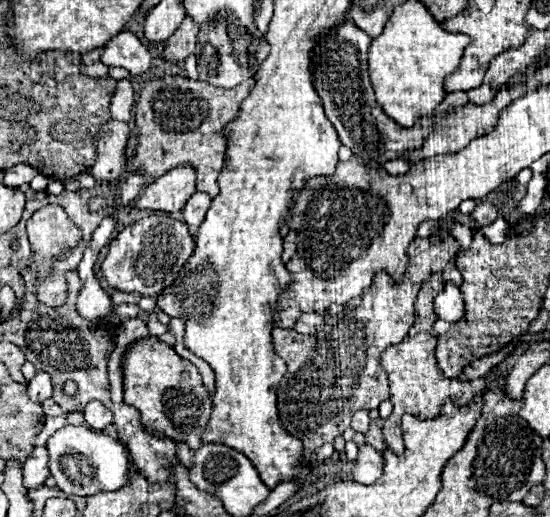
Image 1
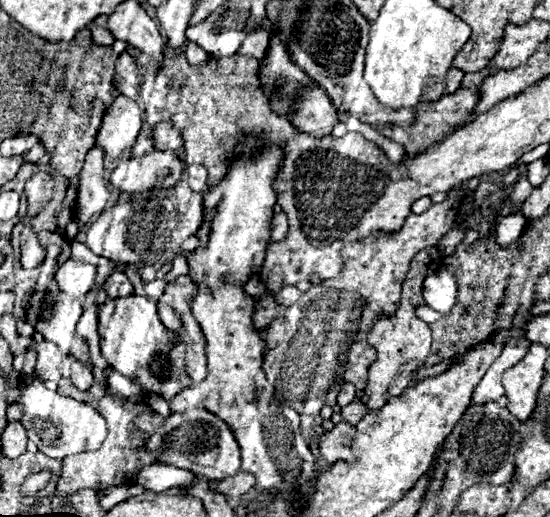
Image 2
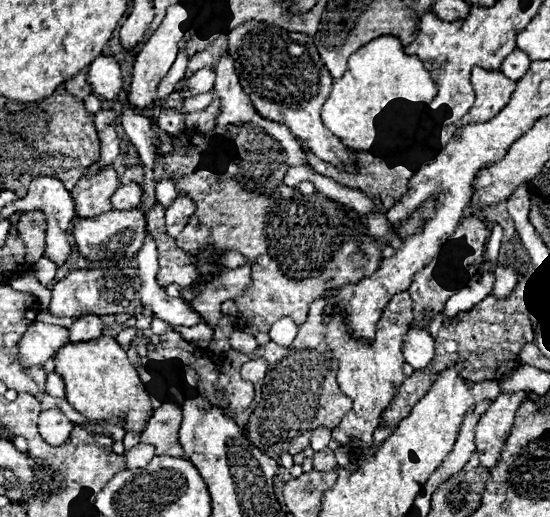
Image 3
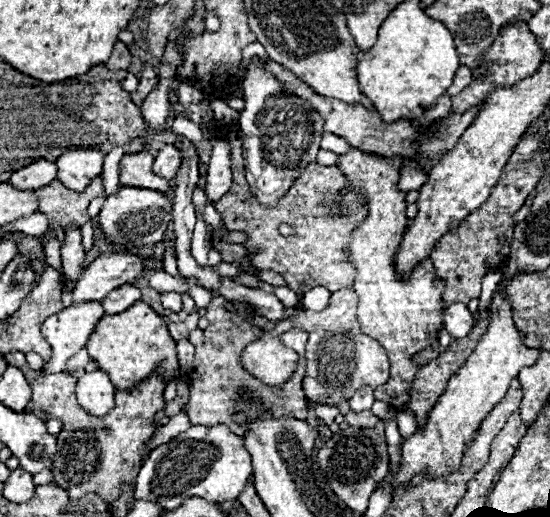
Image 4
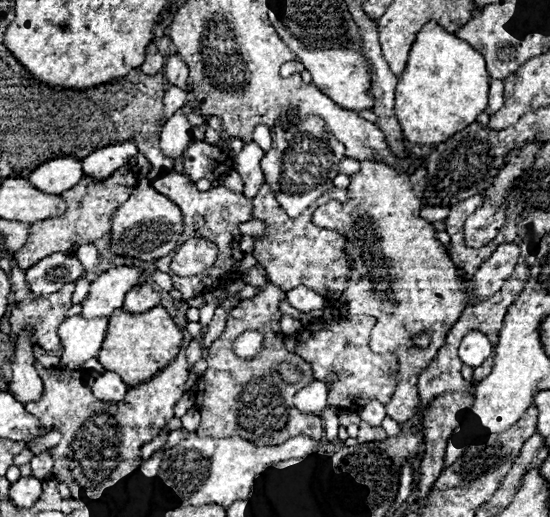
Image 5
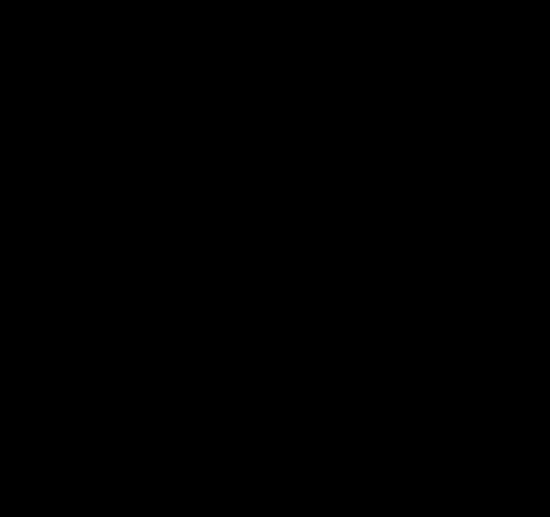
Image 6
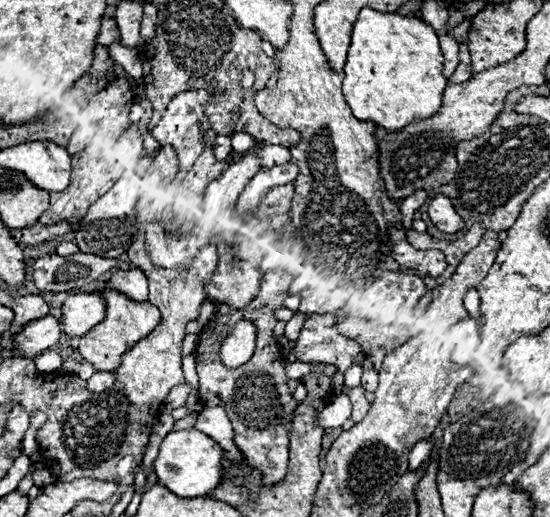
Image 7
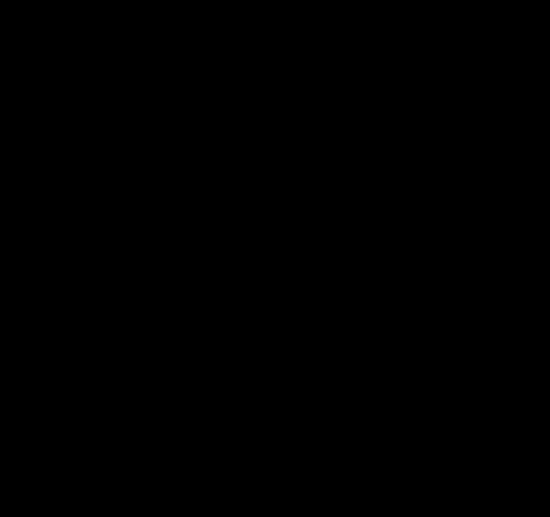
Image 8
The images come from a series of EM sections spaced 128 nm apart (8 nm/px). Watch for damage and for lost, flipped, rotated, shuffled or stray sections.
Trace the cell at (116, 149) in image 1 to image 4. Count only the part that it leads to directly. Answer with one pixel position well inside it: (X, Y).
(136, 169)

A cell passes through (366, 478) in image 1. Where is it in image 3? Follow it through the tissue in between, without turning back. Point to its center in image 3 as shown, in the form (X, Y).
(303, 495)

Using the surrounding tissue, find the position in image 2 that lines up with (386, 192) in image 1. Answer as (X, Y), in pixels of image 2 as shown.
(381, 173)

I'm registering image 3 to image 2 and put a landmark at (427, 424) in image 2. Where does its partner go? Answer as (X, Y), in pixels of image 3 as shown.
(400, 476)

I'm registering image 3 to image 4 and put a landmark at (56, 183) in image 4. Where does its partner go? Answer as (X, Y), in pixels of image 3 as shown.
(22, 205)

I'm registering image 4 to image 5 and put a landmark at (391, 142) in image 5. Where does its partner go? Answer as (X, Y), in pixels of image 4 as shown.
(363, 122)

